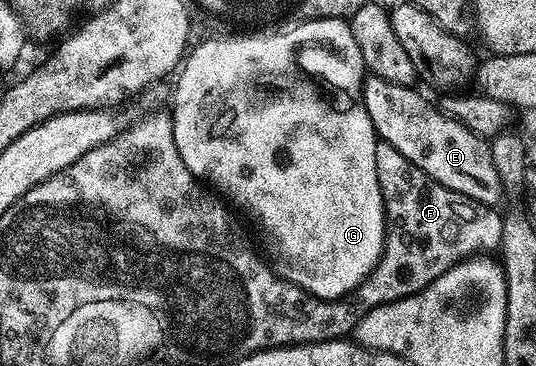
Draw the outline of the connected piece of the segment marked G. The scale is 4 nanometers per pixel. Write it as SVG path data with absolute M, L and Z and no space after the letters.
M326 18L305 23L303 27L297 28L297 31L280 35L274 40L241 40L227 44L206 44L206 47L192 50L190 53L194 58L186 68L177 94L172 97L176 150L180 150L180 158L184 158L184 166L188 166L188 170L203 181L211 180L214 183L212 188L215 193L227 192L230 195L231 205L239 204L240 207L247 208L266 227L267 234L279 244L279 254L286 259L284 276L287 281L318 300L329 302L349 297L351 295L349 292L353 288L355 291L374 271L388 240L386 211L382 205L380 182L376 178L376 146L380 141L372 126L372 118L368 118L368 110L360 99L366 63L360 54L360 46L356 46L352 38L349 23L345 20Z

